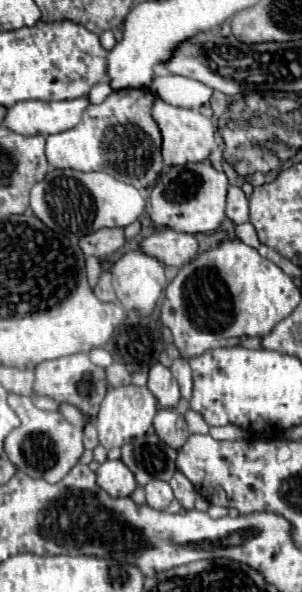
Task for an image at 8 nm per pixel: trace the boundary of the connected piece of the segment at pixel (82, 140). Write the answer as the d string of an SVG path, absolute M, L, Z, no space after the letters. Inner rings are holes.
M120 89L112 91L104 103L88 105L76 127L46 139L48 163L56 169L102 171L116 177L118 181L134 185L136 189L154 185L164 167L160 155L160 131L150 117L154 99L156 97L150 89Z

